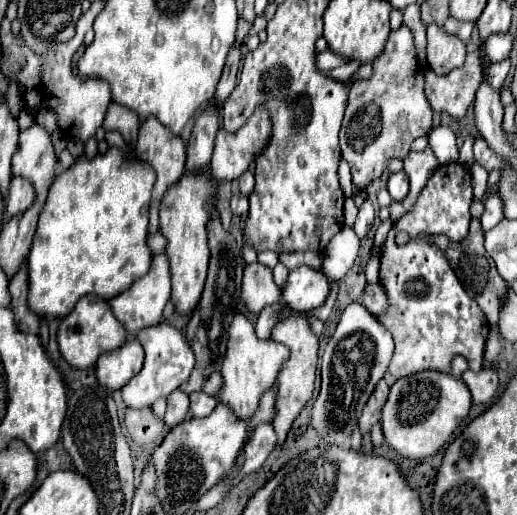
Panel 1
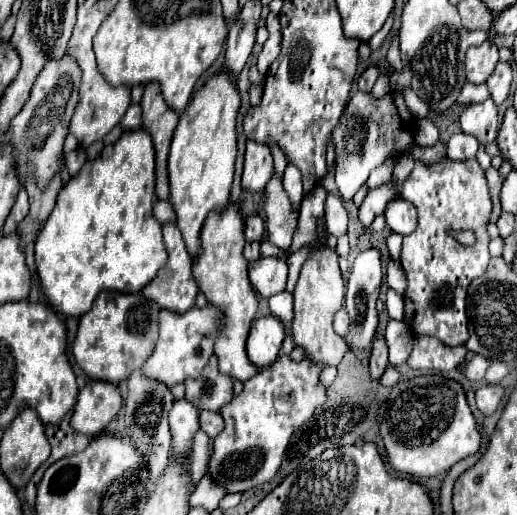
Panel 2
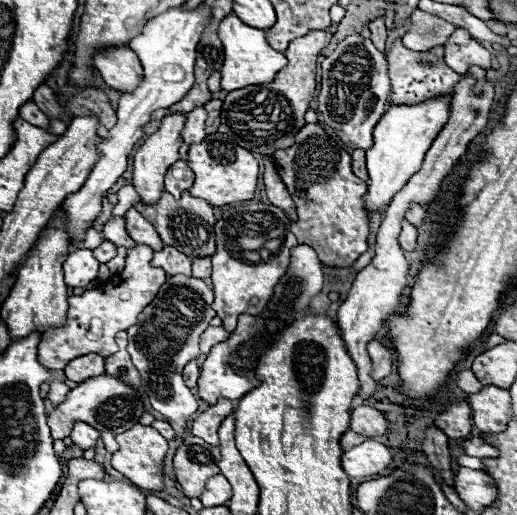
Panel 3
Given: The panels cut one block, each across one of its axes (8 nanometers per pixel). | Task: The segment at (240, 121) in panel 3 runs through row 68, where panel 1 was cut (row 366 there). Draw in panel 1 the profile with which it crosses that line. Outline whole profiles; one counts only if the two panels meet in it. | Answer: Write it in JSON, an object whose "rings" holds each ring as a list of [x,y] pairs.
{"rings":[[[292,318],[292,320],[276,322],[276,326],[272,328],[272,340],[282,342],[290,350],[290,356],[288,356],[286,364],[282,366],[282,370],[278,374],[278,382],[276,382],[278,384],[278,390],[276,390],[276,414],[274,414],[274,420],[272,420],[276,438],[278,438],[276,444],[280,446],[286,440],[286,434],[288,434],[294,418],[300,414],[300,410],[312,398],[314,372],[316,372],[316,360],[318,360],[318,338],[310,330],[308,320]]]}

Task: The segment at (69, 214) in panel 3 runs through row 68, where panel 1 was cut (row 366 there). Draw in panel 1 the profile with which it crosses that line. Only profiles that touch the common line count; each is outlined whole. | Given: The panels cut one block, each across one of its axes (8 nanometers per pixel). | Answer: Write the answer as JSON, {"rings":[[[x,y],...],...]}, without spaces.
{"rings":[[[156,324],[148,326],[138,332],[136,336],[146,352],[146,360],[142,370],[122,386],[122,400],[128,408],[144,408],[150,406],[154,400],[168,396],[168,392],[176,390],[182,382],[190,378],[190,372],[194,368],[194,354],[188,348],[188,342],[180,330],[176,330],[170,324]]]}

